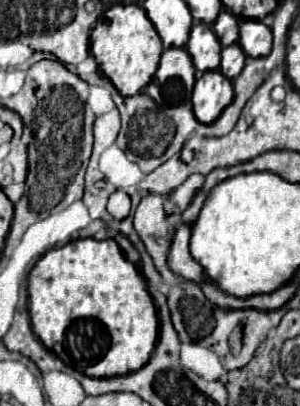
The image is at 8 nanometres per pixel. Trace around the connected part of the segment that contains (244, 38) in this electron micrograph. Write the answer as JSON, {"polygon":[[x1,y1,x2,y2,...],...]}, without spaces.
{"polygon":[[245,20,239,26,239,30,241,30,239,46,245,50,247,56,261,58,271,52,271,30,263,22]]}

